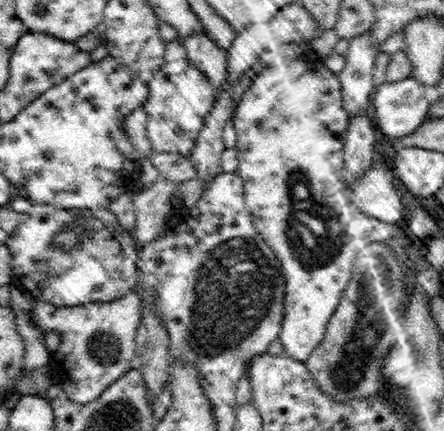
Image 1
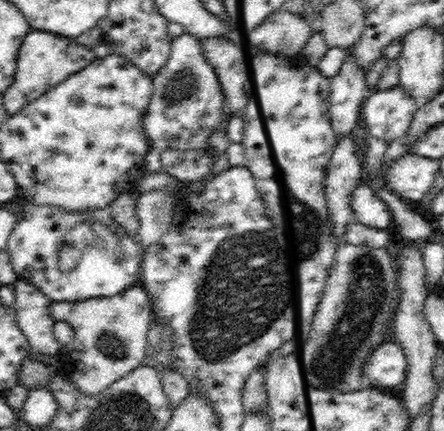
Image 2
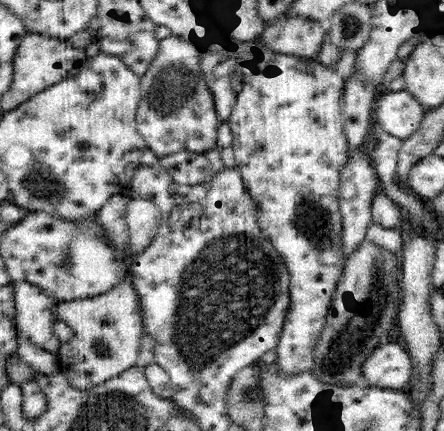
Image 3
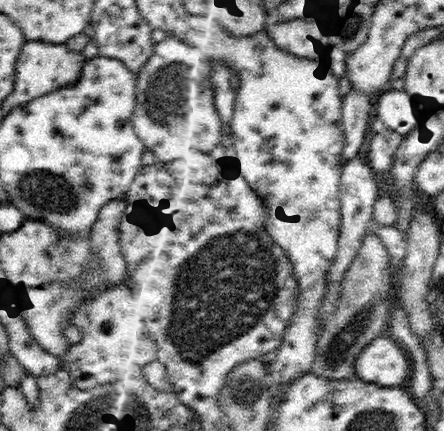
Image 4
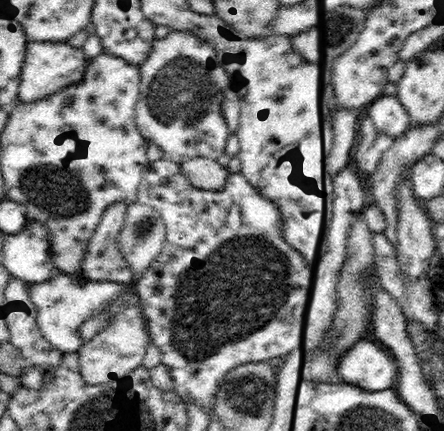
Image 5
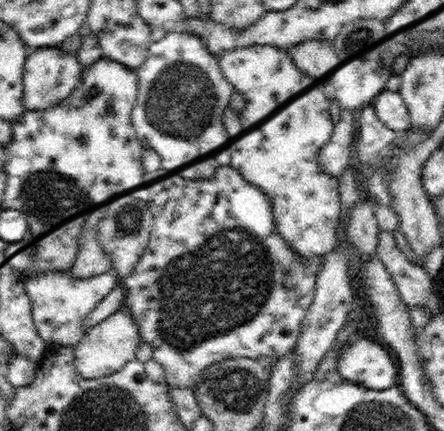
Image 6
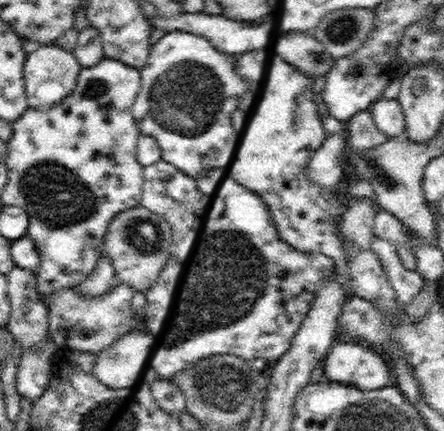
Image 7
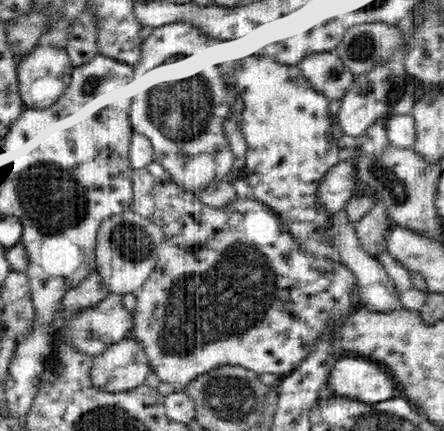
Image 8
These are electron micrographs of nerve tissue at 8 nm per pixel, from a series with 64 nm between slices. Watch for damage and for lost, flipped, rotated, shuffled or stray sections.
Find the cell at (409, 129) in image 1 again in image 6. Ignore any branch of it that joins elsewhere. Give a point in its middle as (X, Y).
(392, 110)

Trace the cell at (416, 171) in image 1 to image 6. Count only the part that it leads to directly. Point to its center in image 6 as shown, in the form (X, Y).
(438, 174)

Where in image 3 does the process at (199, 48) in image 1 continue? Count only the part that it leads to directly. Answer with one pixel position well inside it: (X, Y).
(224, 97)

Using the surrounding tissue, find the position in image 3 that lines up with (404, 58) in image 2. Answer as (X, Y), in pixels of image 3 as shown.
(412, 57)

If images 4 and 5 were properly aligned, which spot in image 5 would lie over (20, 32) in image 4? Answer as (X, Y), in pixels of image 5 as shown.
(24, 29)

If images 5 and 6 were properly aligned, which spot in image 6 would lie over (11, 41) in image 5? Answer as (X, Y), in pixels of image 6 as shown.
(11, 45)

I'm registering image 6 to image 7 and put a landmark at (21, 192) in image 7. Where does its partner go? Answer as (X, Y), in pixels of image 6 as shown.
(21, 198)

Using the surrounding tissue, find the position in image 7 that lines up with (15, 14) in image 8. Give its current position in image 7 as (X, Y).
(19, 17)

